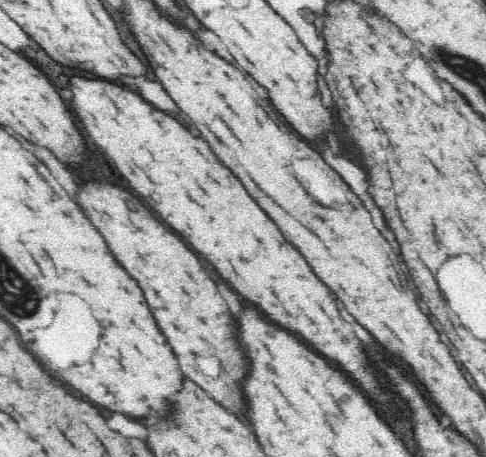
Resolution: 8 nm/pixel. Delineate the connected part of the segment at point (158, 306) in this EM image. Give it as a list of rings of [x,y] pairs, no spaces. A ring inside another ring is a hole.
[[[92,176],[78,178],[78,188],[80,188],[76,192],[78,204],[82,206],[84,214],[90,218],[90,222],[102,232],[112,254],[122,264],[122,268],[126,268],[126,272],[134,280],[138,280],[162,334],[170,342],[170,346],[180,362],[184,376],[190,378],[192,382],[198,382],[198,386],[202,386],[208,394],[214,394],[214,398],[218,398],[218,402],[222,402],[222,406],[226,406],[228,410],[234,410],[234,414],[238,414],[238,418],[242,418],[242,404],[240,404],[242,394],[238,394],[238,378],[242,378],[242,370],[238,370],[238,368],[242,368],[242,354],[238,354],[238,346],[234,346],[234,338],[230,338],[230,334],[234,334],[234,326],[230,326],[230,310],[228,310],[224,298],[220,296],[216,282],[206,274],[206,270],[202,272],[198,256],[192,250],[188,250],[188,246],[178,236],[168,232],[140,200],[134,198],[124,188],[110,184],[110,182],[100,182],[98,178],[92,178]],[[210,360],[220,362],[222,372],[214,372],[210,376]],[[210,378],[220,378],[220,380],[224,380],[220,384],[230,384],[230,386],[216,386],[216,384],[210,386]]]

